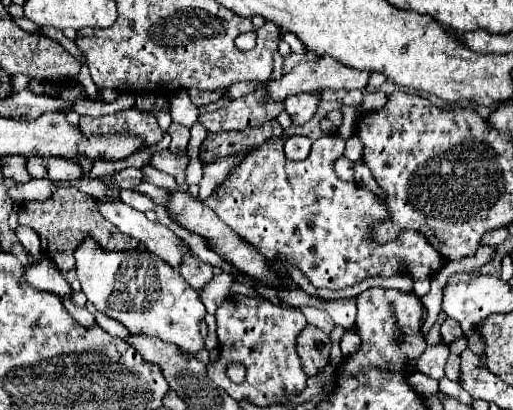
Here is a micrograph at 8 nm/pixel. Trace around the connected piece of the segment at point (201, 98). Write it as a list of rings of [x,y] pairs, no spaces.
[[[189,88],[187,94],[189,94],[189,98],[191,98],[191,102],[193,102],[195,106],[205,106],[205,104],[217,102],[223,92],[221,92],[221,90],[217,90],[217,92],[201,92],[201,90],[197,90],[197,88]]]

